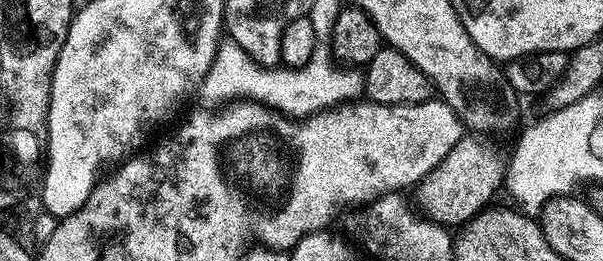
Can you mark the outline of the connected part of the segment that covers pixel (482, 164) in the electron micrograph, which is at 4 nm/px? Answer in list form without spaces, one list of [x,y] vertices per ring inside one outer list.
[[[476,134],[463,135],[459,142],[456,143],[455,148],[447,153],[447,157],[443,159],[431,171],[431,173],[424,176],[418,184],[419,203],[425,209],[424,214],[432,221],[442,225],[446,229],[453,229],[453,226],[461,227],[473,219],[483,211],[490,203],[488,203],[493,195],[502,188],[507,170],[507,157],[505,153],[497,149],[495,146],[481,141],[480,136]]]

